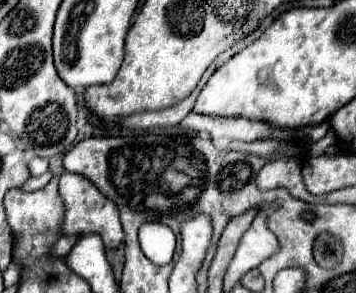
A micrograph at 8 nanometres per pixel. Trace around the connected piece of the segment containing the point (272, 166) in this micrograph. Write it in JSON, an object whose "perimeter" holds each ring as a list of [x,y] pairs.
{"perimeter":[[[276,159],[264,165],[264,169],[258,173],[256,183],[260,189],[274,189],[274,187],[286,187],[292,197],[302,199],[306,203],[318,203],[318,197],[304,191],[302,175],[300,175],[300,163],[296,159]]]}

